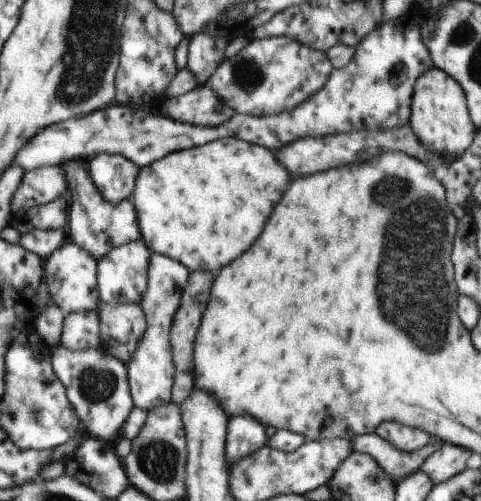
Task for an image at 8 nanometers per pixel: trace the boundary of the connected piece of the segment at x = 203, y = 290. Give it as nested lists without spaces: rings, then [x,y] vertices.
[[[194,272],[190,277],[190,288],[186,288],[186,300],[181,300],[182,312],[178,312],[178,324],[174,324],[174,360],[173,364],[178,364],[178,380],[174,380],[174,400],[176,404],[182,404],[192,394],[195,389],[195,374],[193,363],[193,348],[195,338],[210,296],[212,280],[214,276],[210,272]]]

